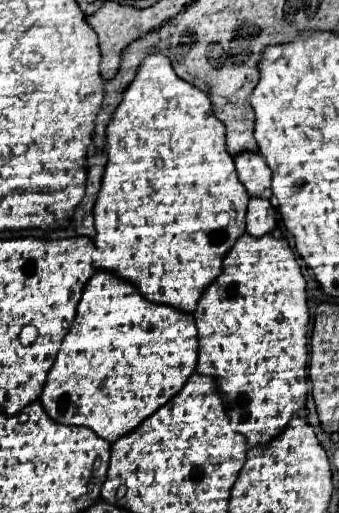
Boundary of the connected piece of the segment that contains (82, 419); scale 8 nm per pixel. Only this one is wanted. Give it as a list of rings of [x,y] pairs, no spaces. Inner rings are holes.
[[[96,272],[84,288],[76,318],[48,372],[40,404],[54,422],[86,426],[112,444],[174,398],[194,374],[196,360],[198,338],[192,314],[182,314],[162,304],[150,304],[130,282],[118,280],[112,272]]]

